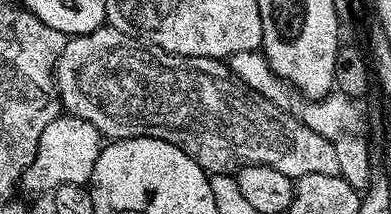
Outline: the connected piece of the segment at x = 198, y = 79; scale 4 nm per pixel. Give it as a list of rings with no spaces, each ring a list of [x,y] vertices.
[[[106,24],[95,32],[79,34],[66,41],[57,61],[55,77],[64,113],[87,120],[109,140],[167,140],[167,144],[175,144],[175,148],[187,152],[187,156],[191,156],[191,160],[198,162],[210,175],[228,174],[243,166],[275,168],[275,172],[283,172],[283,176],[294,180],[311,173],[340,175],[334,139],[311,132],[307,124],[271,104],[271,100],[235,77],[220,58],[188,58],[148,44],[134,44],[123,32]]]

